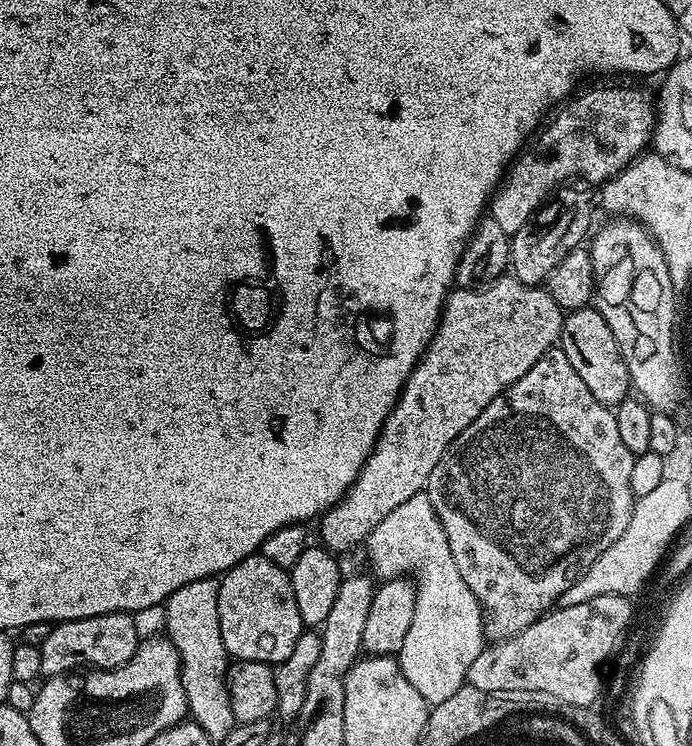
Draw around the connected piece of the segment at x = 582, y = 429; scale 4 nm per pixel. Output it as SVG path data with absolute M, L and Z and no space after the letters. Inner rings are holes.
M559 346L552 348L518 382L514 382L448 448L448 453L434 466L434 474L428 479L427 493L430 504L438 514L438 522L442 522L442 530L446 530L446 542L450 542L450 554L454 554L454 566L458 566L458 574L462 574L462 582L470 586L474 598L478 598L484 613L484 635L489 641L505 640L530 626L538 618L557 607L562 594L582 578L582 574L593 564L607 548L614 546L622 534L626 534L626 526L630 526L634 497L630 490L630 470L634 470L636 457L626 450L622 437L618 434L618 422L613 409L607 408L590 390L586 382L578 378L574 366L566 358Z

